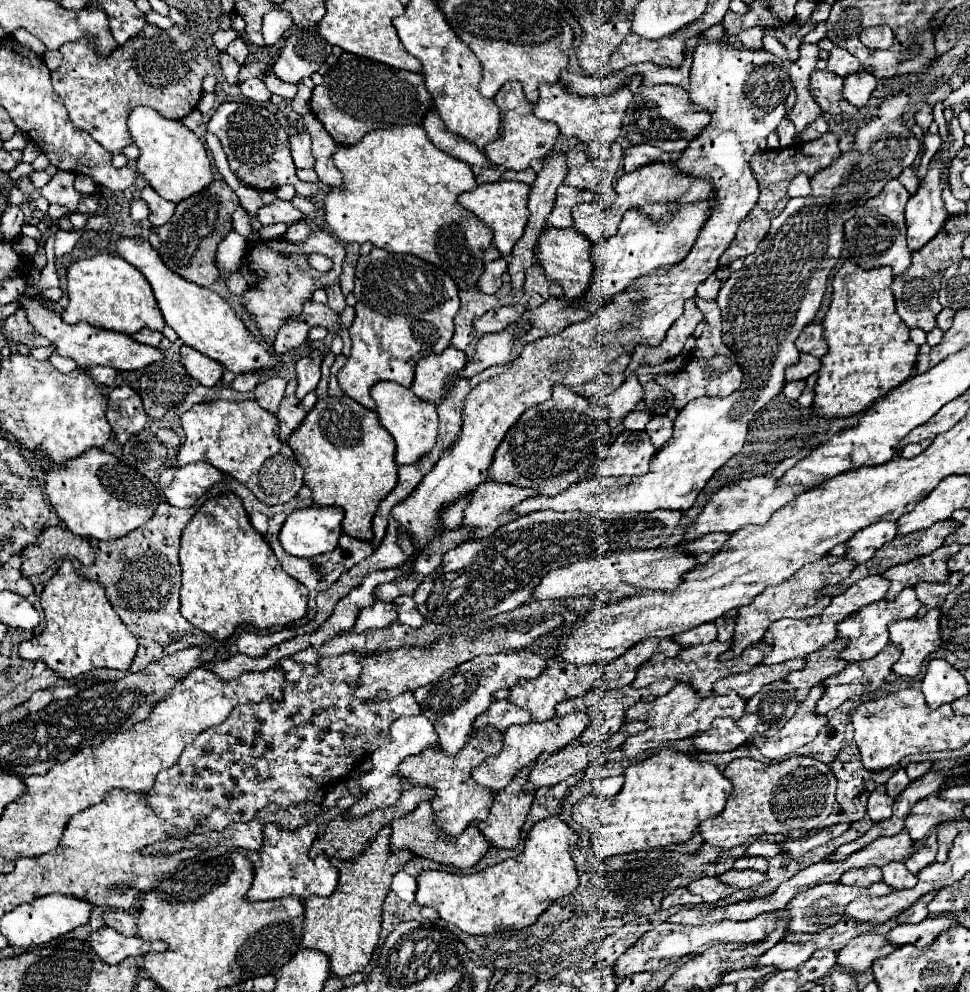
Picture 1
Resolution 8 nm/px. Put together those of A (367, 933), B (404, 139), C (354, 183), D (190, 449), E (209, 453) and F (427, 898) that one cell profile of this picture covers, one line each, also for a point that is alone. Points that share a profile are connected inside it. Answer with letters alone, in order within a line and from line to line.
A
B C
D E
F

